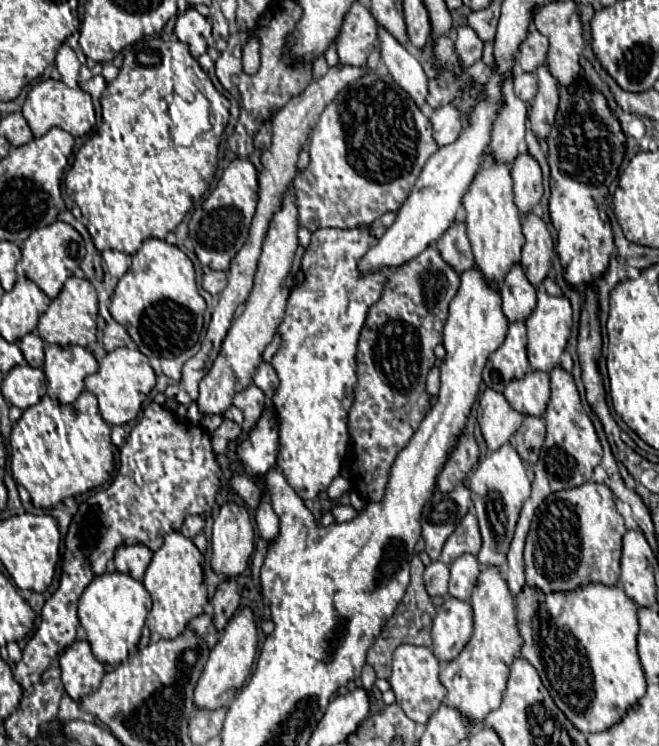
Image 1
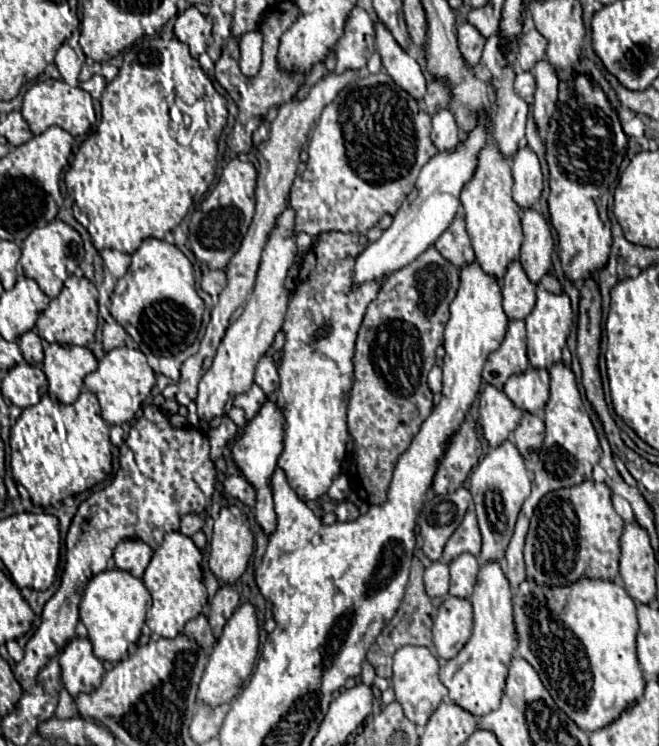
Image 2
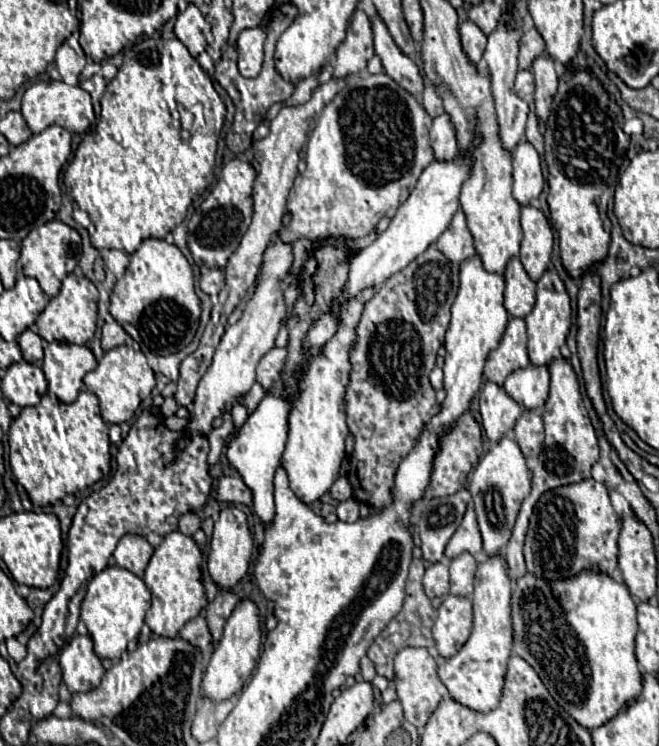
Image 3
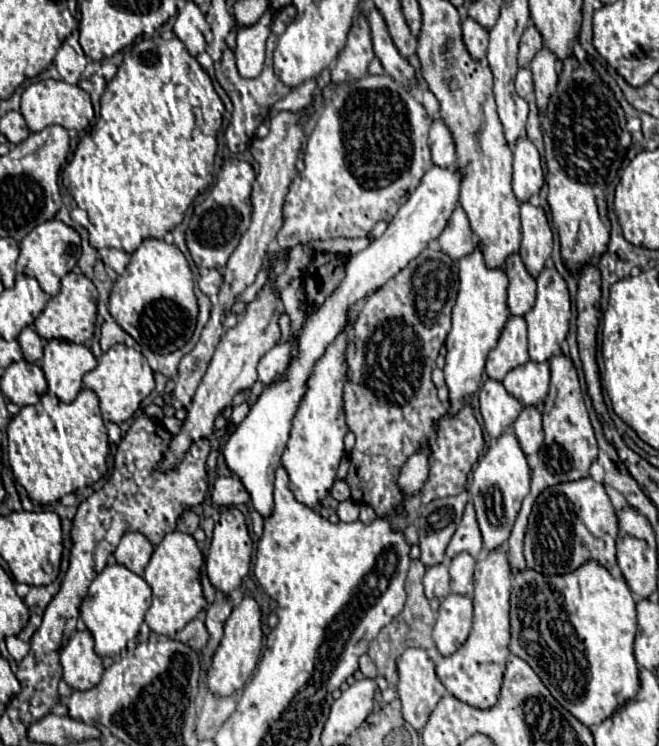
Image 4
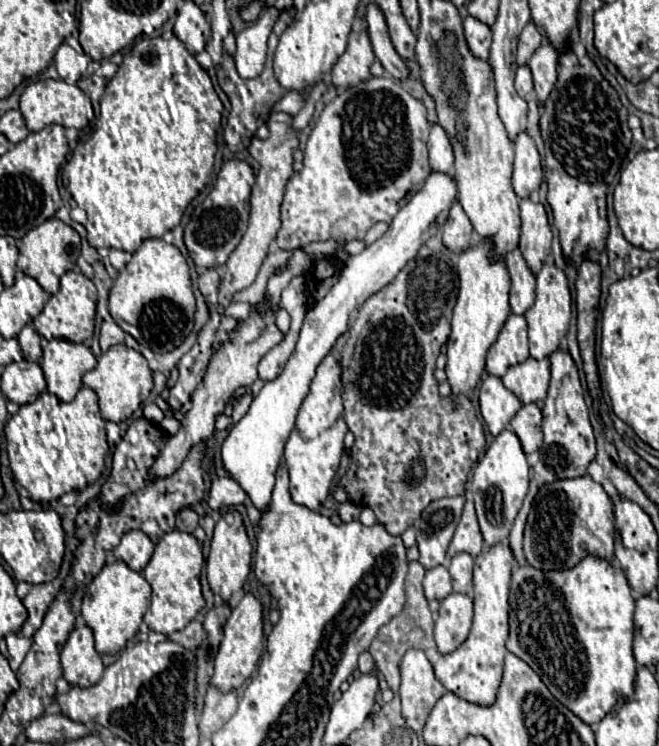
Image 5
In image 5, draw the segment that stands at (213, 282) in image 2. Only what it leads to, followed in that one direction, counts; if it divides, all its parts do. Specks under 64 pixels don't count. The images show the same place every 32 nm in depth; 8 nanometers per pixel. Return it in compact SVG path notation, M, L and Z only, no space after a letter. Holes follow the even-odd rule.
M204 270L204 272L200 272L200 276L198 276L198 288L200 288L200 292L204 296L216 294L218 284L220 284L220 276L218 276L216 270Z

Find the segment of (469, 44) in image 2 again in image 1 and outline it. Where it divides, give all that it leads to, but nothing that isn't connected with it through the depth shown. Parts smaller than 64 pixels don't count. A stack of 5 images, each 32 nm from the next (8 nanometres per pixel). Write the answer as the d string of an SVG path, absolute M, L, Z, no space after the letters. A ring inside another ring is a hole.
M468 24L460 26L456 32L458 32L456 34L456 52L460 56L460 64L468 68L482 58L484 42L476 36L476 32Z

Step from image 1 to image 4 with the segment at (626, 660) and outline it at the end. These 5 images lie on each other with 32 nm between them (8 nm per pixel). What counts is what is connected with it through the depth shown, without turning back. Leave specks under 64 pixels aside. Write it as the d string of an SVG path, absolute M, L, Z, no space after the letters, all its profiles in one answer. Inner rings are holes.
M586 560L580 568L576 568L574 572L568 574L552 574L552 576L544 576L536 570L524 568L520 572L514 574L512 580L512 594L510 594L510 626L512 626L512 638L510 638L510 652L520 656L524 662L530 664L530 668L540 676L540 680L544 682L544 686L550 690L550 694L564 706L568 708L568 712L572 712L582 724L586 726L594 726L600 724L602 720L606 720L608 716L612 716L612 712L624 702L630 700L636 694L638 688L638 666L634 660L634 652L632 652L632 644L634 644L634 634L636 634L636 608L634 608L634 598L632 592L626 584L626 580L622 576L612 576L612 572L602 566L596 560Z

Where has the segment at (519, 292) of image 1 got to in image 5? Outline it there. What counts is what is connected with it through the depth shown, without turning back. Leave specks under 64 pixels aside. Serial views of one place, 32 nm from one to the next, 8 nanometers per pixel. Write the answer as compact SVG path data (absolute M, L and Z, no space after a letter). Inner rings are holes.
M514 248L506 254L506 266L512 278L512 292L510 292L510 308L514 314L524 314L534 304L534 288L536 278L528 268L520 248Z

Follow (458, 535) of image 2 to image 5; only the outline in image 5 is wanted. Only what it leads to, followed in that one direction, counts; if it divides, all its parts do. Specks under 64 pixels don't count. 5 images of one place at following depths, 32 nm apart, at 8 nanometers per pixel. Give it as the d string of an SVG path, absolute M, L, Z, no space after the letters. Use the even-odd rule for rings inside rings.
M470 494L466 496L466 504L462 510L462 518L458 522L458 528L454 532L452 544L448 548L448 556L466 552L470 556L478 556L484 548L484 538L476 520L476 512L474 512L474 502L470 498Z

